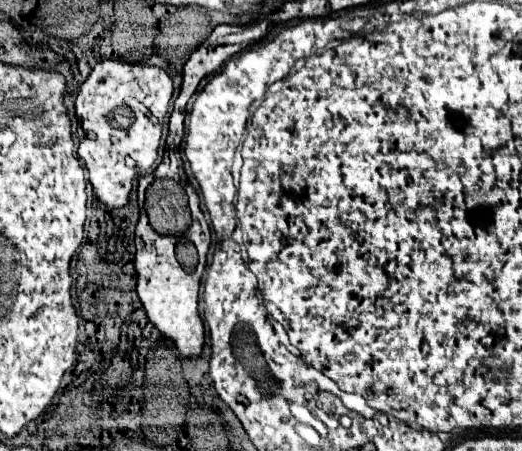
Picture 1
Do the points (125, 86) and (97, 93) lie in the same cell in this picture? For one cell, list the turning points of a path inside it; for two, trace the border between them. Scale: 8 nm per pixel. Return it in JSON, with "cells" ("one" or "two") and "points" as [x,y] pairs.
{"cells":"one","points":[[113,95]]}

